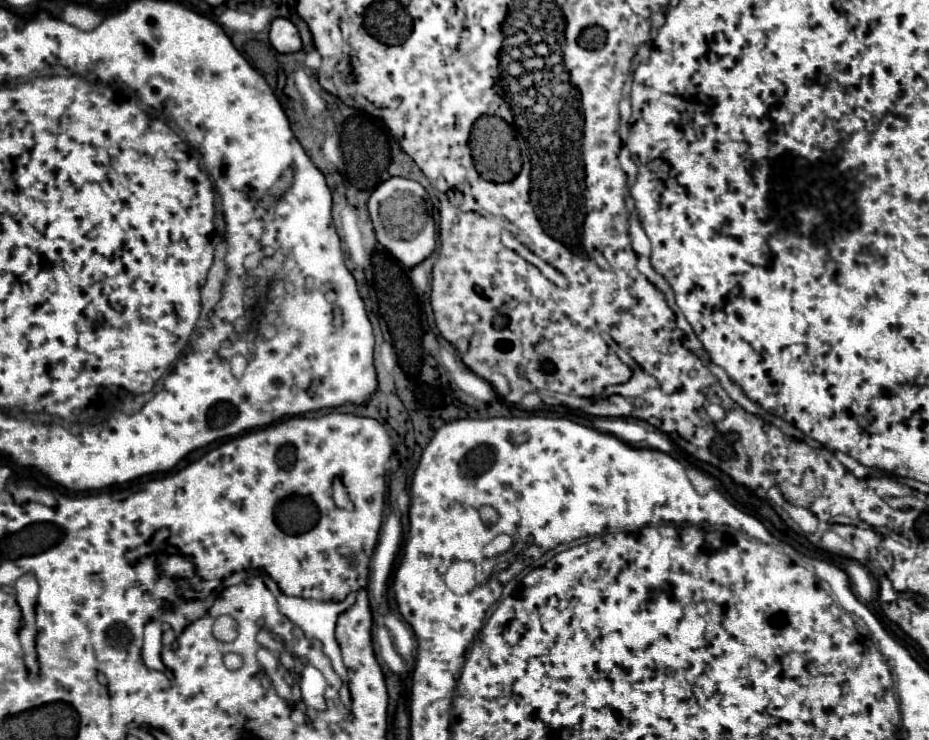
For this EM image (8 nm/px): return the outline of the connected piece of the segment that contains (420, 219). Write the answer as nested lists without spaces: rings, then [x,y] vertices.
[[[390,177],[370,195],[368,211],[378,241],[406,267],[414,267],[422,263],[434,251],[436,223],[430,215],[428,193],[418,181],[404,179],[404,177]]]

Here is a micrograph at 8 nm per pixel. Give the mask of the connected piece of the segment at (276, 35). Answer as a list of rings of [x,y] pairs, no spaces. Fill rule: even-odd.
[[[274,19],[270,27],[270,43],[278,53],[296,53],[302,49],[298,29],[288,19]]]

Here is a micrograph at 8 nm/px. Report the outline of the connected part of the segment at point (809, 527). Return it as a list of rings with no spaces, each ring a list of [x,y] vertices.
[[[788,505],[786,507],[786,511],[788,511],[788,515],[804,529],[804,531],[808,531],[808,533],[816,533],[818,527],[818,519],[808,511],[808,509],[804,509],[804,507],[794,507],[794,505]]]

